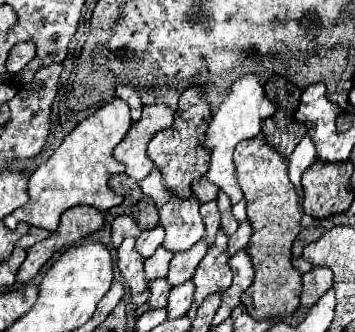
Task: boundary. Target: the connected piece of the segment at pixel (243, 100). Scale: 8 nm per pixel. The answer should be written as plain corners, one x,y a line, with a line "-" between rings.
245,74
245,76
241,76
239,80
235,80
231,84
229,94
221,102
219,110
215,112
215,116
209,124
209,130
207,130
207,136
205,136
205,146
213,150
213,156
211,156
211,168
205,176
229,196
231,204
237,204
243,198
243,190
241,190
241,186
237,182
237,176
235,176
233,150
241,140
259,136
263,120
273,116
273,114
275,114
275,104
267,98
259,76
257,74

